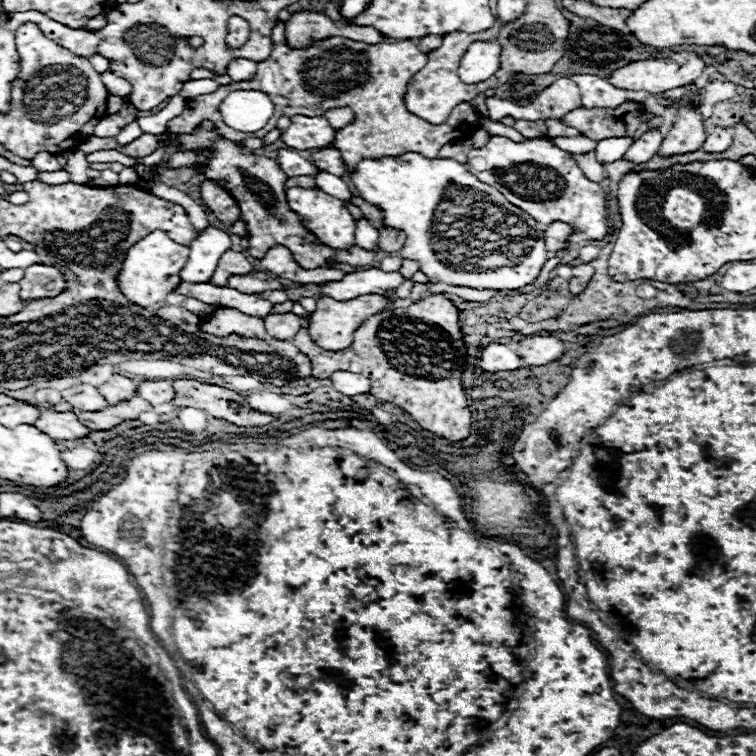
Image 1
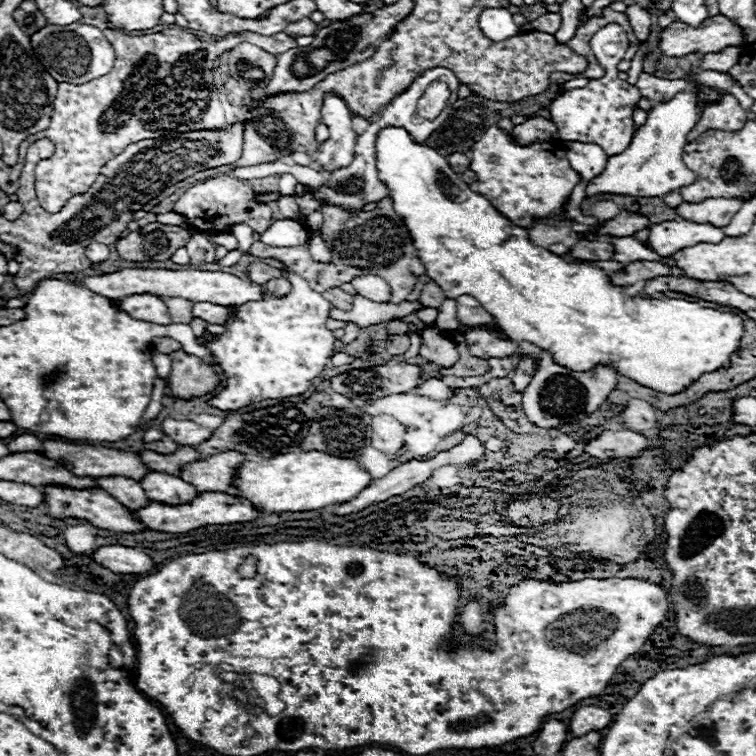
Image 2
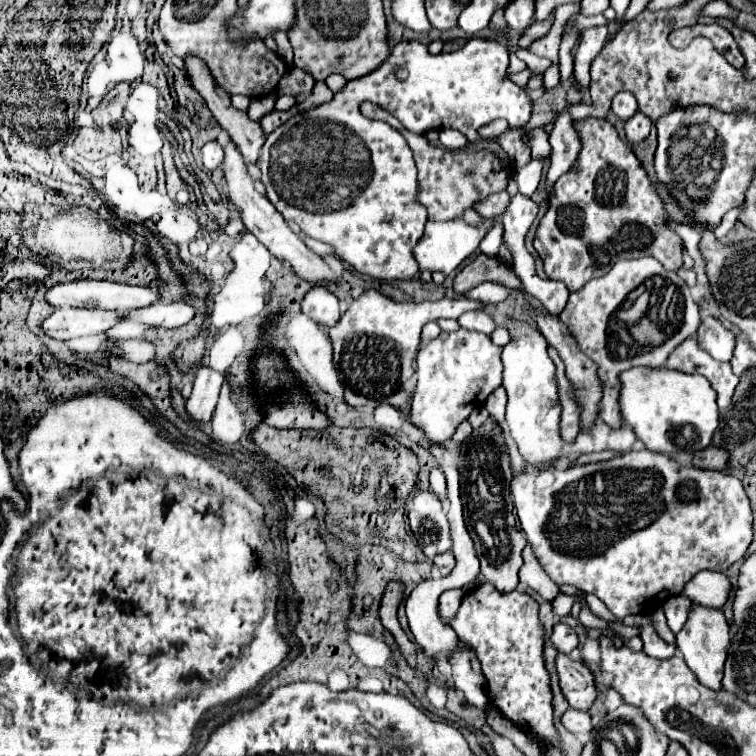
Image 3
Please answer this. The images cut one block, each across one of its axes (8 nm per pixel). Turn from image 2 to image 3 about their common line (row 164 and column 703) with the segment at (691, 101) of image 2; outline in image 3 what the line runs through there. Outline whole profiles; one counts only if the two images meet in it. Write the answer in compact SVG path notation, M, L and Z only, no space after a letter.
M692 604L684 628L676 634L676 646L678 646L684 662L688 664L688 668L700 680L700 684L714 692L722 690L722 668L724 668L728 644L730 644L730 632L728 632L728 622L726 622L722 610Z

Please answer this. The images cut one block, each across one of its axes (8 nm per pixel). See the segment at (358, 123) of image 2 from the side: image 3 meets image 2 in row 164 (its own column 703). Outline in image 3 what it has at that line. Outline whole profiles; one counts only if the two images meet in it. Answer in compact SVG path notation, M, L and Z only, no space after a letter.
M704 316L702 324L696 332L700 336L700 346L716 360L730 362L734 346L736 346L736 334L734 330L726 328L722 320L714 316Z

